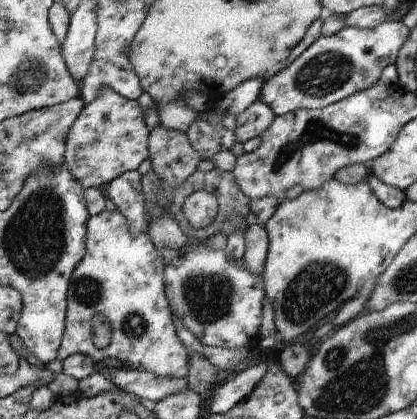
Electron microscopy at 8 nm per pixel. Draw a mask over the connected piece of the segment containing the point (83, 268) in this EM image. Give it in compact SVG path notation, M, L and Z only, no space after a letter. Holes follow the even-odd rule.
M117 210L89 216L86 222L86 253L72 272L67 293L67 310L65 328L58 348L58 359L66 359L81 353L92 358L96 363L107 357L120 359L128 369L152 372L158 377L186 378L188 373L188 356L185 345L176 334L172 312L165 295L164 260L160 251L150 241L146 233L132 234L128 229L126 218ZM104 315L111 327L111 341L105 348L98 348L92 342L92 317Z

